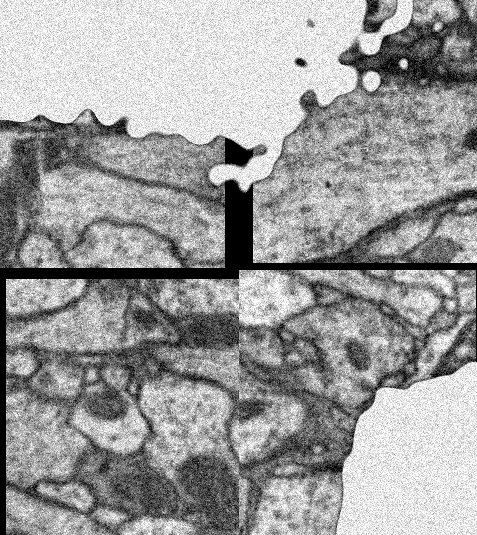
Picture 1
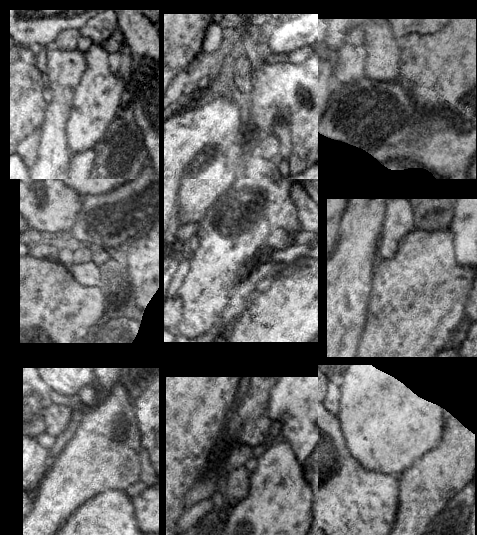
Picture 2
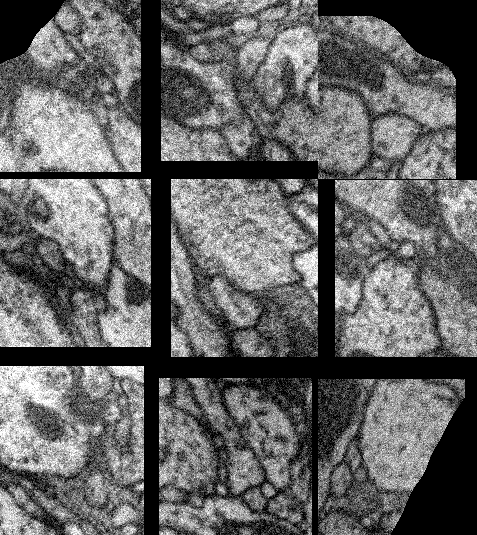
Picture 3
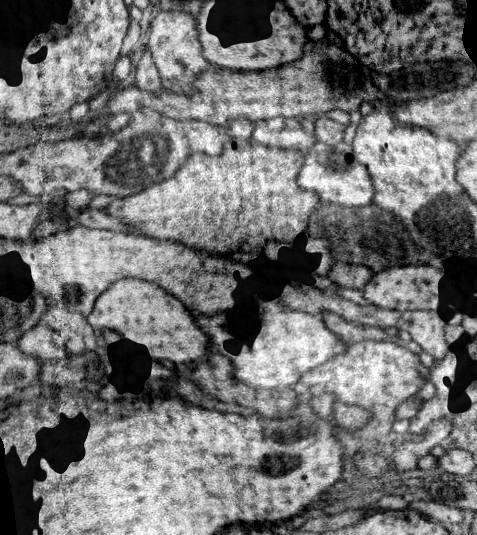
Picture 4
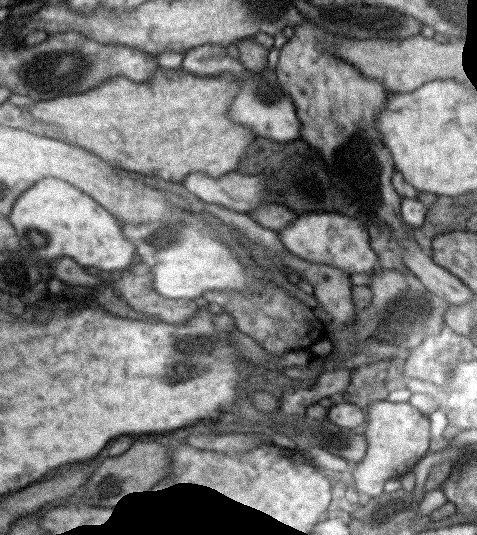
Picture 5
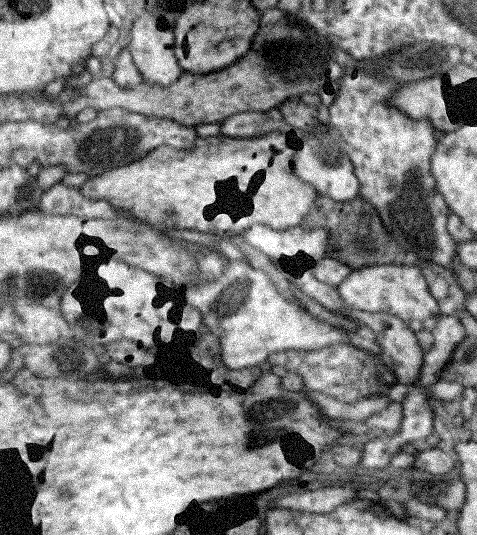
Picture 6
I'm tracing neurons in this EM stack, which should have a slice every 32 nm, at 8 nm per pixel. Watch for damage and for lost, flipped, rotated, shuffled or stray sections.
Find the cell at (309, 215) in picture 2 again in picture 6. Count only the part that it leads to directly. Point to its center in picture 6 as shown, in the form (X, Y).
(126, 77)

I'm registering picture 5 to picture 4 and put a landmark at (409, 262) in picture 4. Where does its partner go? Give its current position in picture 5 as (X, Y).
(324, 208)

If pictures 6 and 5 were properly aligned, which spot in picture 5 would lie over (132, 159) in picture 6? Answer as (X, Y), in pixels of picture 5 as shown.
(87, 89)

